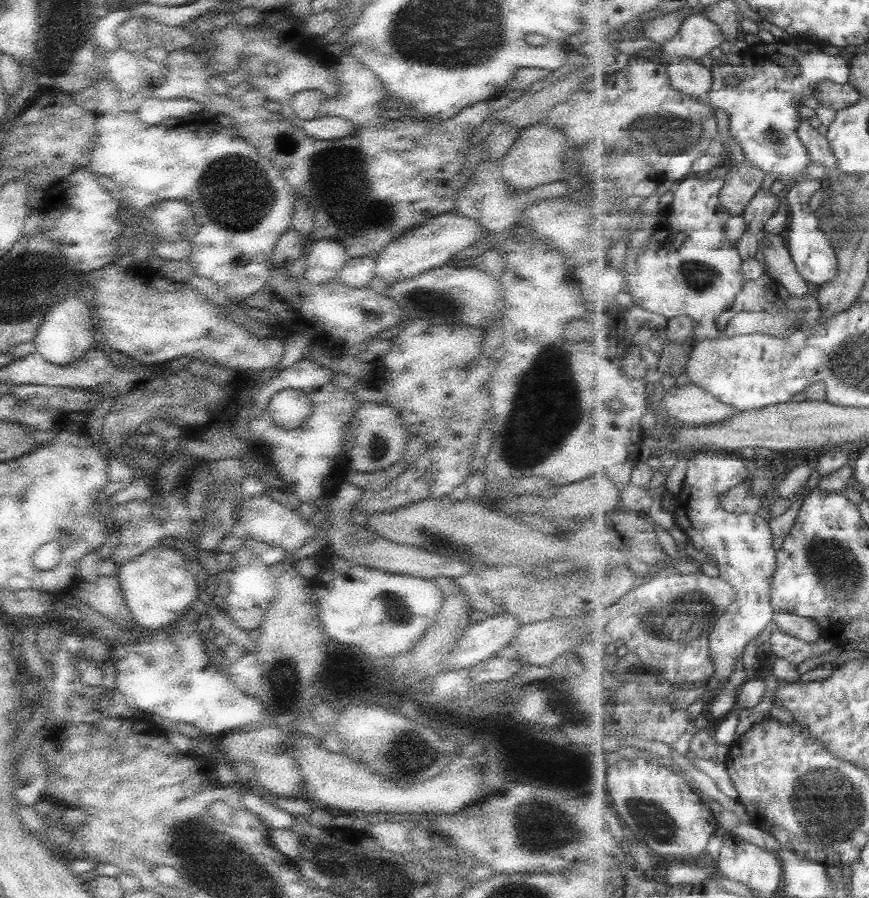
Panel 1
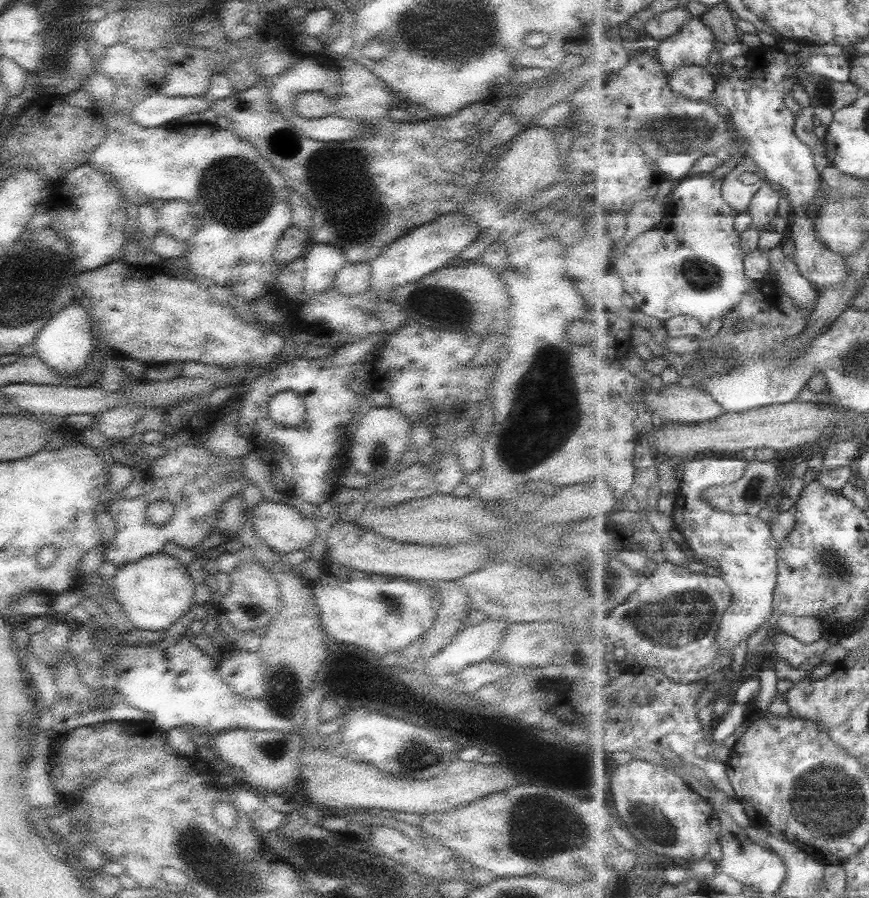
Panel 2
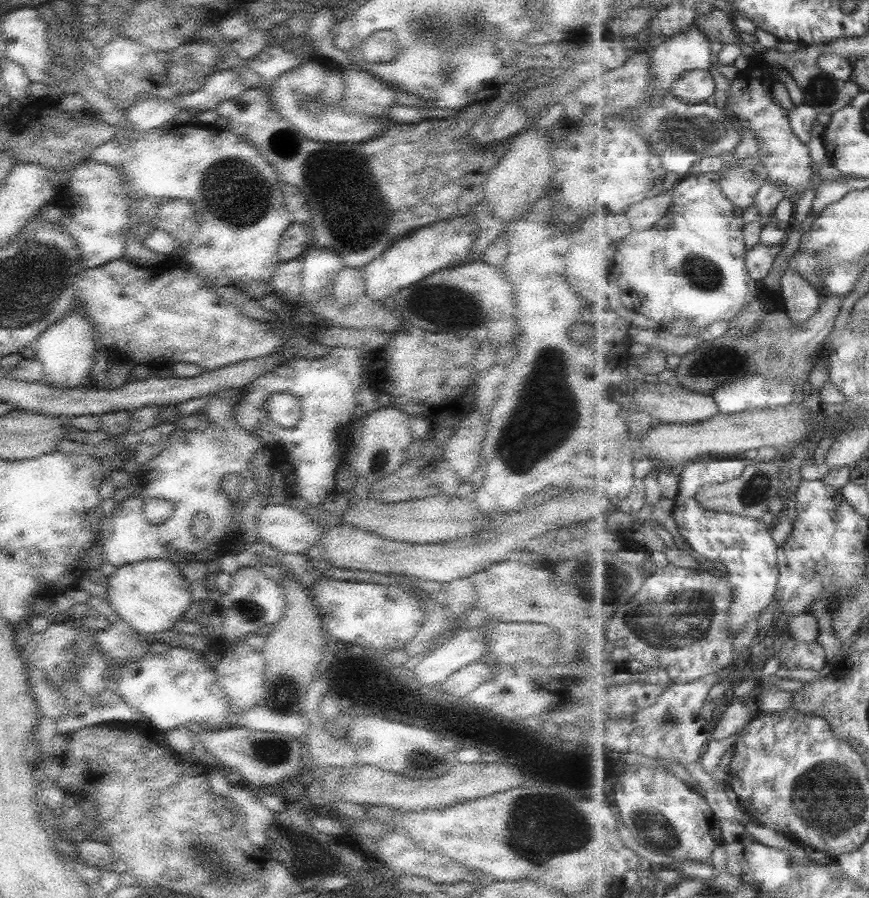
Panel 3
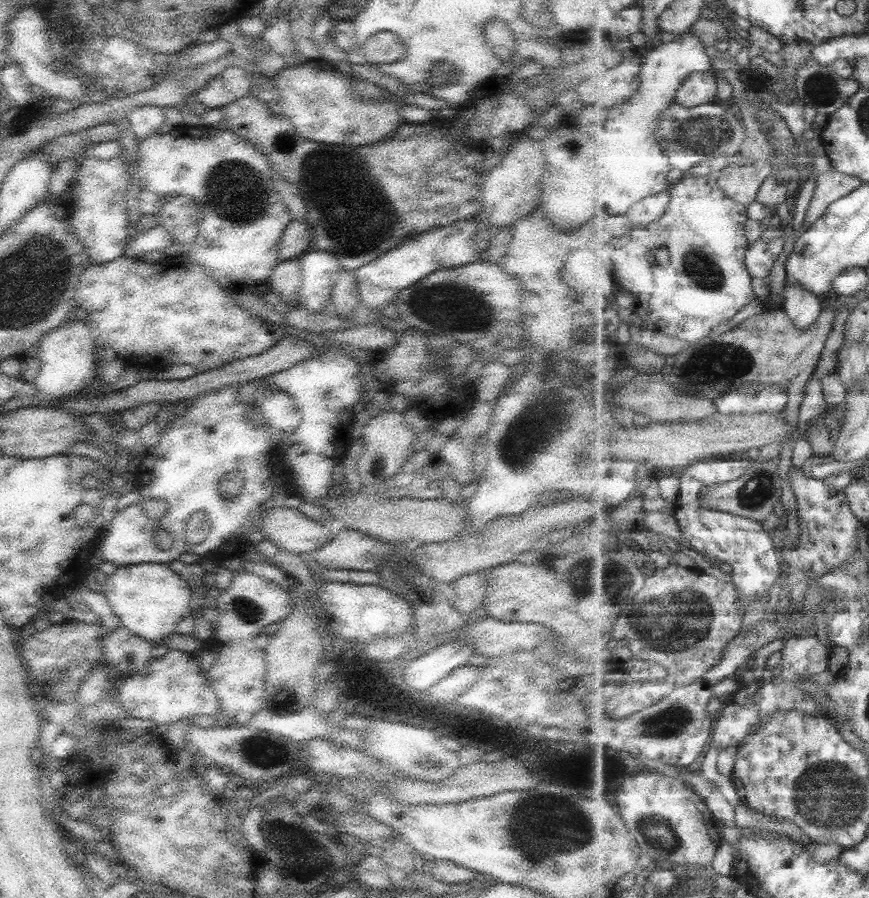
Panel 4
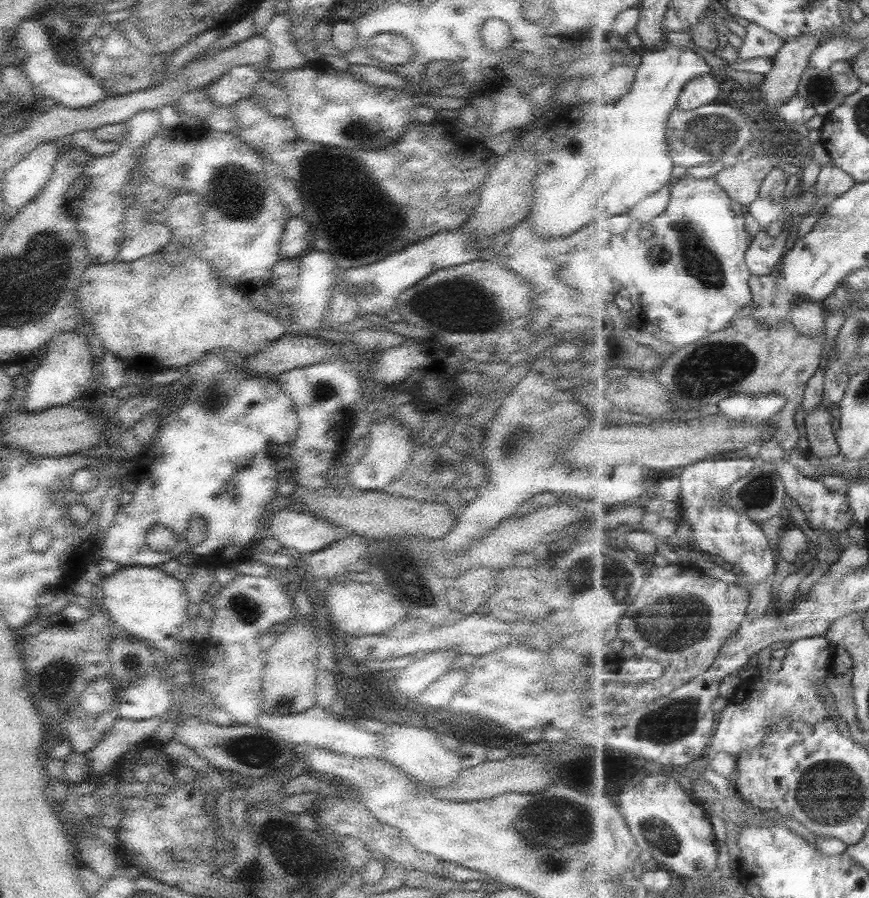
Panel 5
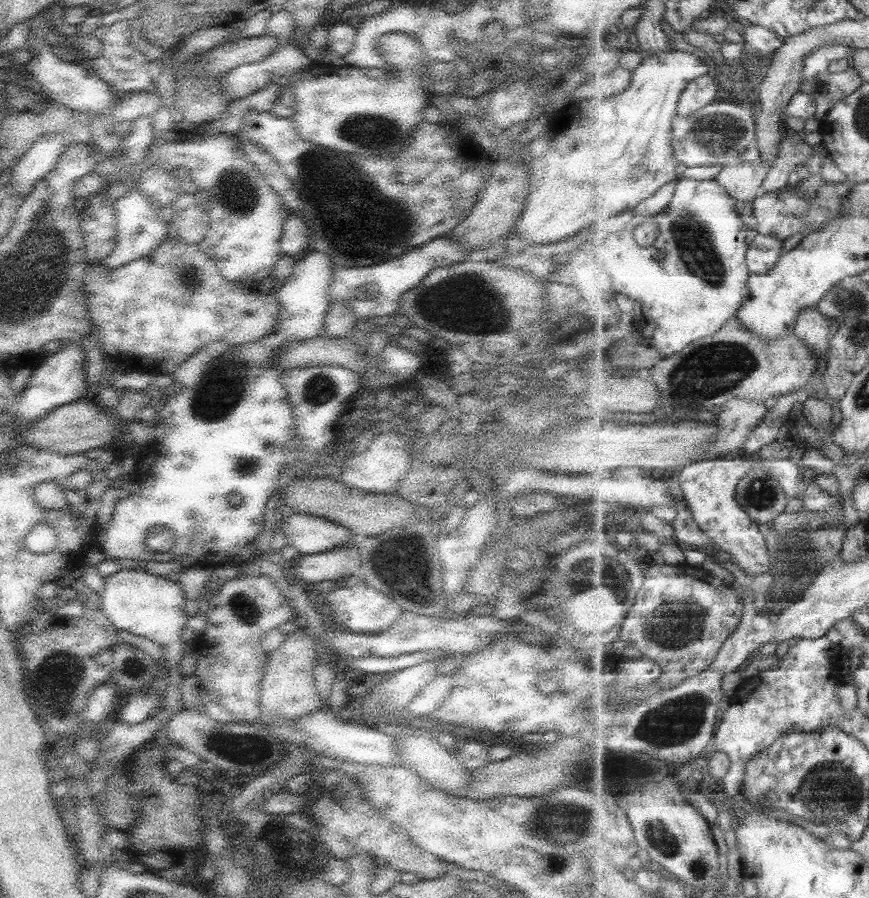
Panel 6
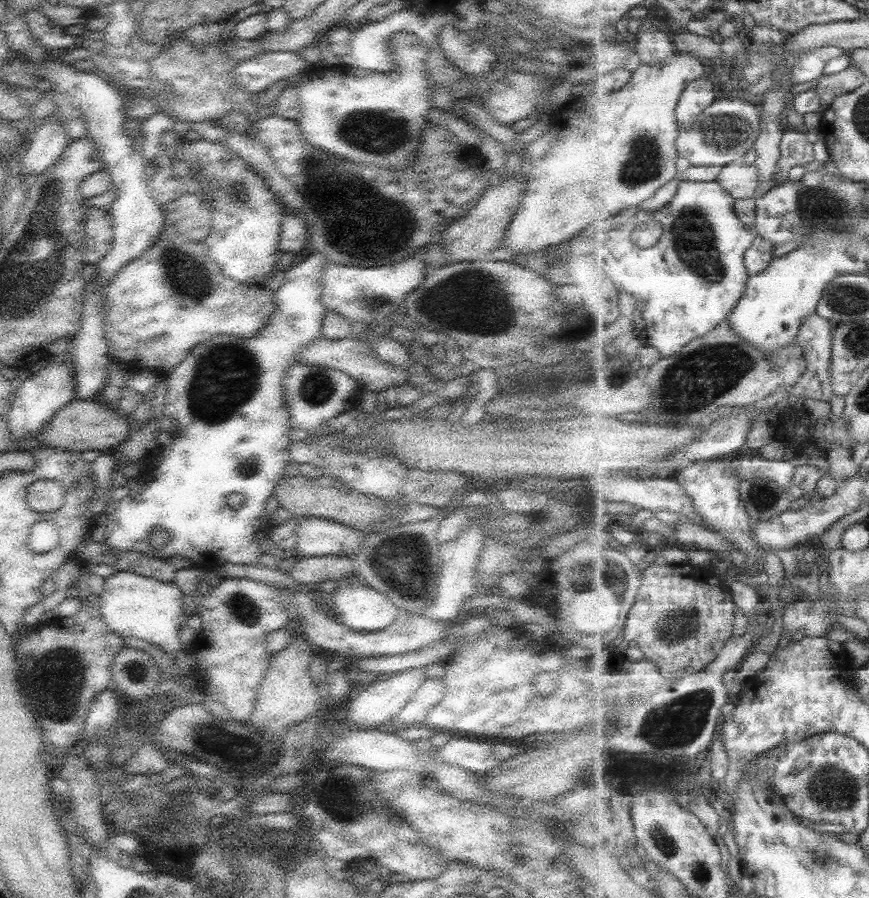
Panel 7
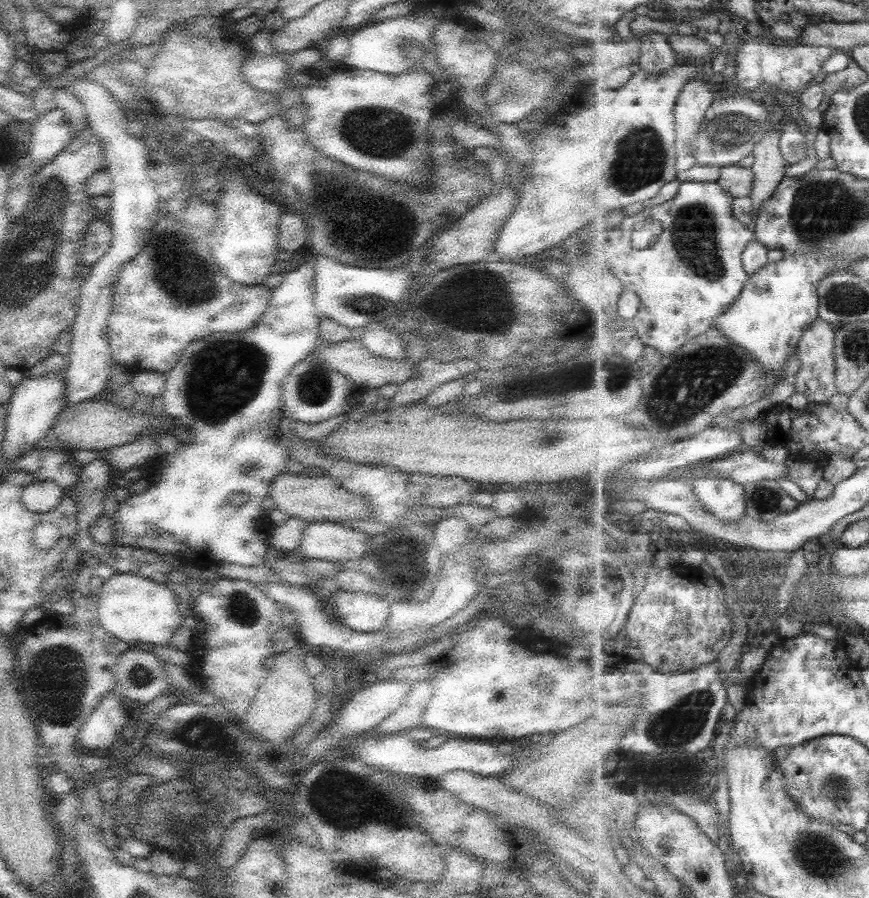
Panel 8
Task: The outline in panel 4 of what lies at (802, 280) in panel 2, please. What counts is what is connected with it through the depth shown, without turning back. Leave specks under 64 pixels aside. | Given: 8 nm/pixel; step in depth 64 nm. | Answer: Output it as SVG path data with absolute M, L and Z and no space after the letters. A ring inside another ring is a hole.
M786 281L784 310L790 316L792 328L808 330L816 324L826 303L820 300L818 293L804 288L796 281Z

